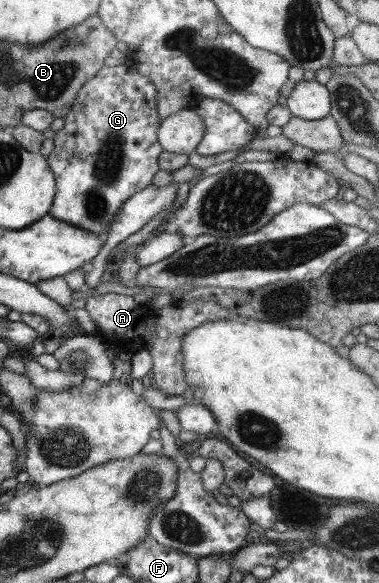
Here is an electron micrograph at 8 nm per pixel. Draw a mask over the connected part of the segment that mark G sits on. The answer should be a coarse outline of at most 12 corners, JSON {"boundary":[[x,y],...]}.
{"boundary":[[85,83],[54,134],[49,215],[105,239],[164,148],[156,84]]}

